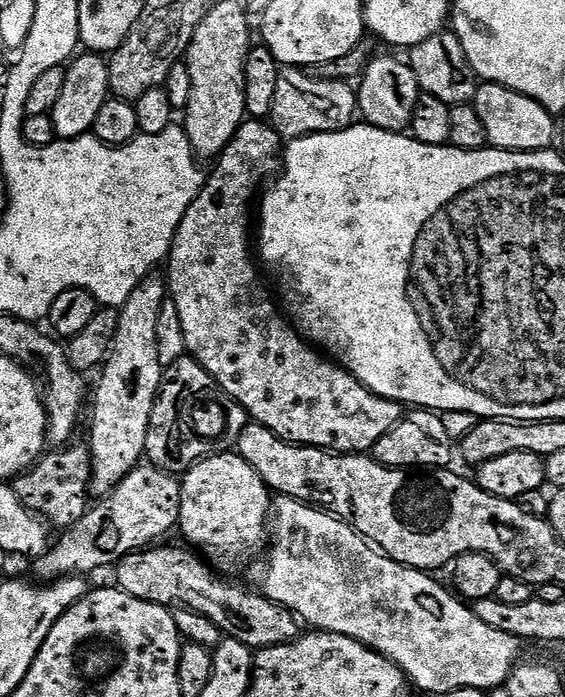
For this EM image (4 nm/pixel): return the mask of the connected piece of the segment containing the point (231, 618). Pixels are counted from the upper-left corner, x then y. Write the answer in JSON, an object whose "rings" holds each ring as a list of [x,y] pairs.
{"rings":[[[150,546],[121,558],[114,568],[115,583],[120,591],[142,598],[142,602],[194,610],[210,618],[227,639],[242,642],[253,650],[282,646],[300,639],[301,621],[286,606],[268,600],[259,591],[247,592],[236,584],[227,584],[222,577],[208,572],[209,565],[195,551],[160,547],[164,546]]]}

